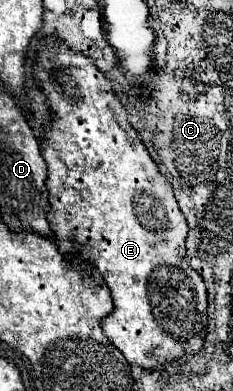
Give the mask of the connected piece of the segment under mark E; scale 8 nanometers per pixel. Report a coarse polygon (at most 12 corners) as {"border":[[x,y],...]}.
{"border":[[43,40],[61,254],[155,372],[199,354],[187,220],[111,82]]}

